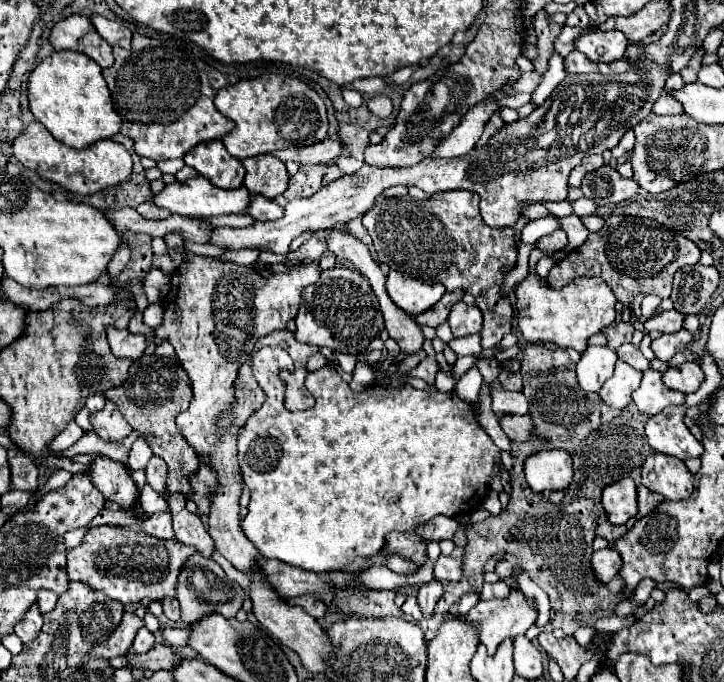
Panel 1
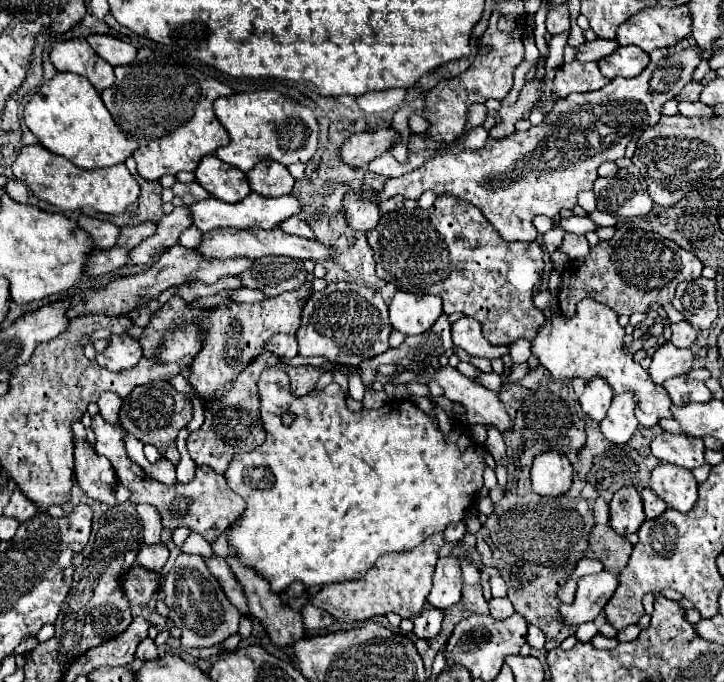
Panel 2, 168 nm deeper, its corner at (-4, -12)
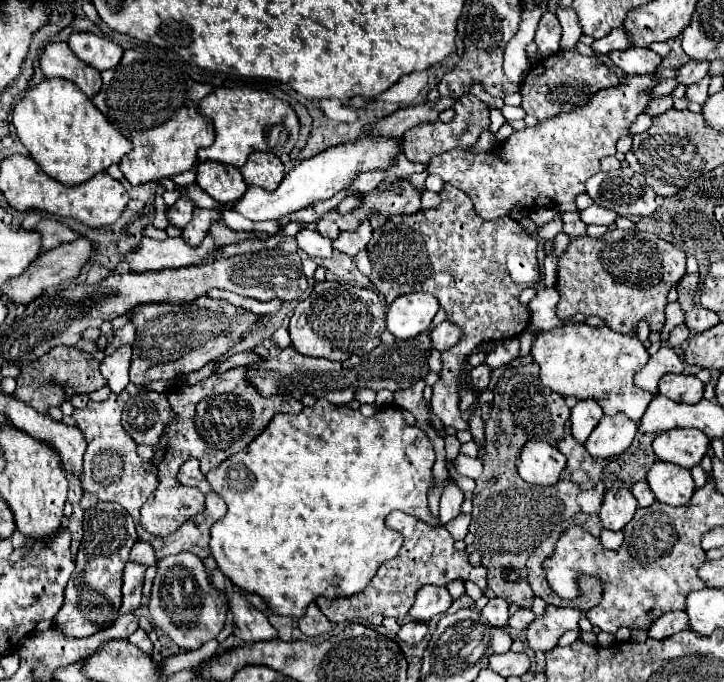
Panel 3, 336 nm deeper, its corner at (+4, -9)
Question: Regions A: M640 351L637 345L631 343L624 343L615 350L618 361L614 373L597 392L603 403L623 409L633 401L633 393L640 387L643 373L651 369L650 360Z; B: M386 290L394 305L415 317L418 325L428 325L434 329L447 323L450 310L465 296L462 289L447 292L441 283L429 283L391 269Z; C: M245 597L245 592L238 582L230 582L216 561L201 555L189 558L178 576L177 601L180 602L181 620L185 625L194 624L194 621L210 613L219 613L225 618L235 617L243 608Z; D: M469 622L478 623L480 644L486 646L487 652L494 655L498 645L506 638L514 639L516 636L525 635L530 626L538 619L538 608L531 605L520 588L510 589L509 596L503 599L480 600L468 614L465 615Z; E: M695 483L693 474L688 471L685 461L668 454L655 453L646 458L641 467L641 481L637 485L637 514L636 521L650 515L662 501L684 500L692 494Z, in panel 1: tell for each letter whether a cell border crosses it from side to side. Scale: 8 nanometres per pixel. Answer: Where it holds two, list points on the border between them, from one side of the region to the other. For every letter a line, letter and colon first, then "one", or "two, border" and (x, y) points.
A: two, border (618, 359), (628, 362), (642, 373)
B: two, border (446, 291), (431, 307), (415, 317)
C: one
D: one
E: two, border (639, 482), (651, 491), (660, 494), (664, 499)

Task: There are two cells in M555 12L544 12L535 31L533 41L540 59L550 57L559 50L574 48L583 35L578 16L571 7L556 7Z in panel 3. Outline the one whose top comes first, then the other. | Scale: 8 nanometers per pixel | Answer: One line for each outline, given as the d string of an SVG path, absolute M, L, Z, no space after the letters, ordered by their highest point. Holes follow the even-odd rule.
M556 7L555 12L563 31L559 42L559 50L574 48L583 35L576 12L571 7Z
M546 11L541 16L533 41L537 45L537 55L543 59L559 51L563 31L554 13Z

